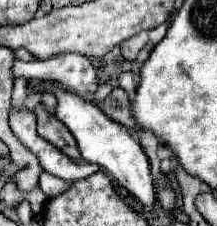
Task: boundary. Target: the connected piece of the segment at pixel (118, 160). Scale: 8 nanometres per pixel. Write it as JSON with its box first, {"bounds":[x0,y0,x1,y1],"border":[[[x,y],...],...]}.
{"bounds":[41,82,157,210],"border":[[[43,82],[41,90],[53,90],[57,94],[55,114],[63,124],[67,124],[67,128],[75,136],[83,160],[99,164],[119,186],[123,186],[133,198],[137,198],[143,208],[151,210],[155,206],[155,202],[157,202],[155,200],[155,182],[151,178],[149,158],[141,150],[137,140],[123,126],[119,126],[117,122],[107,118],[95,104],[79,98],[77,94],[67,92],[61,86],[53,86],[49,82]]]}

